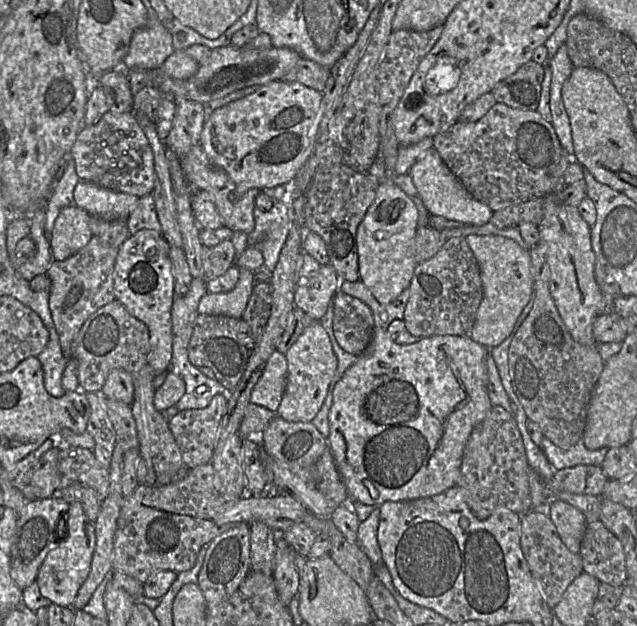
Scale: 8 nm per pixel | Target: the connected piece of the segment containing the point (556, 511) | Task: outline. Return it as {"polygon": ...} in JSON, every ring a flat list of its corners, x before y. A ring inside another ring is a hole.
{"polygon":[[555,500,550,503,549,517,565,546,571,552,579,553,588,524,583,513,567,502]]}

